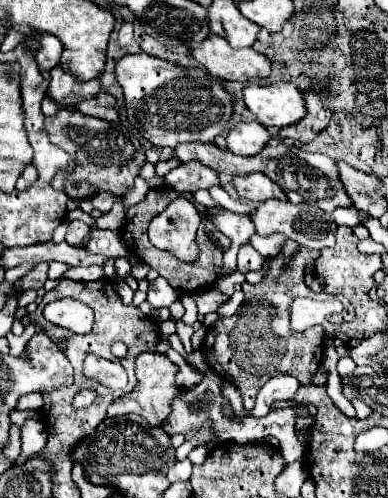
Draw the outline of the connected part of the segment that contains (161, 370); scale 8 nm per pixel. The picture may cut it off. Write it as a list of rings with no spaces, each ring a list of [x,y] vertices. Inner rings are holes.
[[[140,353],[136,359],[136,377],[138,377],[138,389],[134,389],[128,395],[118,397],[110,407],[108,407],[108,417],[114,415],[126,415],[126,413],[136,413],[148,419],[150,425],[162,425],[166,417],[170,415],[172,401],[180,397],[180,389],[176,387],[176,373],[178,365],[174,365],[164,353]]]

